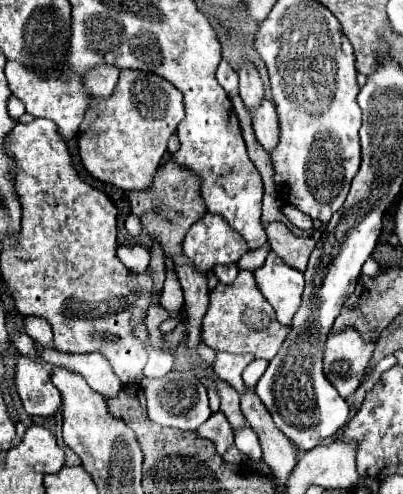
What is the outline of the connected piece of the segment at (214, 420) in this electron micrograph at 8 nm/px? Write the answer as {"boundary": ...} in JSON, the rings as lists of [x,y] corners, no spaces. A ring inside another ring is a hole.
{"boundary":[[[221,410],[213,412],[211,418],[199,426],[197,434],[201,438],[207,438],[215,444],[217,452],[227,460],[227,462],[243,462],[243,454],[235,448],[235,442],[233,442],[233,430],[225,418],[225,414]]]}

